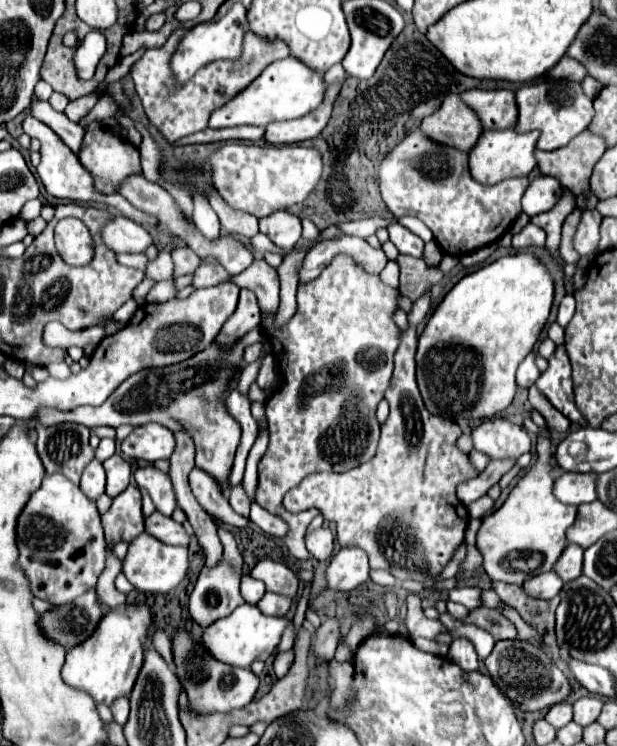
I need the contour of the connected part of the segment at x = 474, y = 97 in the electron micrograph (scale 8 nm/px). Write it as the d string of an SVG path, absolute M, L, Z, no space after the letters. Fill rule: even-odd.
M470 89L460 93L468 107L480 115L484 129L508 129L516 125L518 105L514 93L508 89Z

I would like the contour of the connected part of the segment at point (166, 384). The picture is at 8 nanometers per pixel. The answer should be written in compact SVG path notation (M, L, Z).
M260 327L248 331L240 337L230 349L212 343L198 355L160 369L144 369L132 377L128 377L104 403L102 407L78 407L76 411L60 413L60 411L40 411L36 421L40 423L64 423L76 421L84 423L86 427L118 427L128 423L132 427L140 423L162 423L170 431L186 431L194 445L196 445L196 467L212 473L222 489L226 489L226 477L230 473L236 447L240 443L242 427L240 423L228 413L226 399L230 395L230 383L236 381L238 373L244 367L244 349L252 343L264 341L264 331Z

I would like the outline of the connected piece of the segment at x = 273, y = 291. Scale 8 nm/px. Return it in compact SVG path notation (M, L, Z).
M256 259L248 269L244 269L238 277L228 277L230 283L238 287L252 289L260 301L260 309L266 317L272 317L278 311L278 273L264 259Z

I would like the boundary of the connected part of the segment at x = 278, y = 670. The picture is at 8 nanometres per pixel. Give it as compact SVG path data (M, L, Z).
M294 651L278 653L276 659L274 659L274 673L276 673L276 677L284 677L288 673L288 669L292 667L292 663L294 663Z

